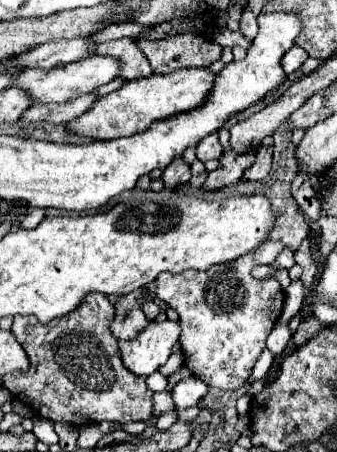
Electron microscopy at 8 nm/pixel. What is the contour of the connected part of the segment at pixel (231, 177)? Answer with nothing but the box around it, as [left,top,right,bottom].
[205,148,255,188]

